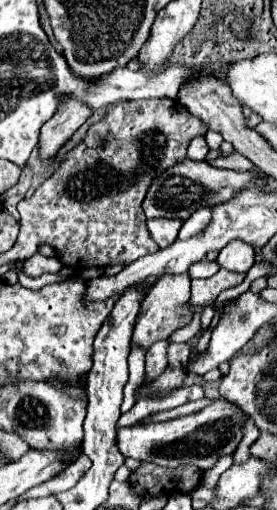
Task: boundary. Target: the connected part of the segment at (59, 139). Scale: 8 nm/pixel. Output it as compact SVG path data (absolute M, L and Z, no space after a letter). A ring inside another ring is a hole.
M63 100L61 108L49 122L43 124L41 136L39 136L39 148L41 158L53 158L57 150L75 134L75 130L87 122L87 118L93 114L93 108L81 100Z

